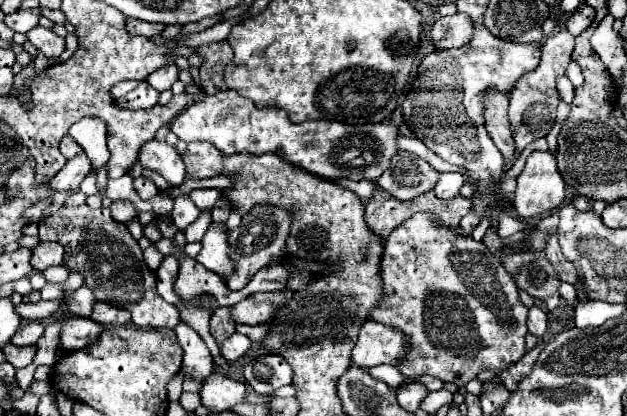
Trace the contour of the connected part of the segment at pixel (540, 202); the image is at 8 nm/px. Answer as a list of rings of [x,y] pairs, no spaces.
[[[533,151],[517,177],[513,207],[523,219],[559,209],[565,199],[565,181],[557,171],[557,161],[549,151]]]

